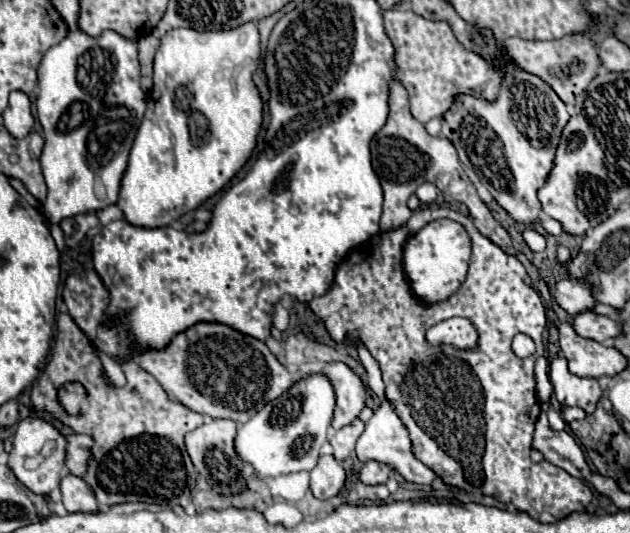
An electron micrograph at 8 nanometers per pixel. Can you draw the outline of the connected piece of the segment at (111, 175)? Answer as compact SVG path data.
M72 30L68 36L52 46L38 68L38 98L36 112L44 132L44 150L40 156L42 174L48 186L48 198L44 202L44 214L52 224L60 224L64 218L76 214L88 214L92 210L104 210L118 202L120 180L126 170L128 154L136 136L136 120L142 122L146 100L140 90L140 64L136 42L118 36L112 30L102 32L98 38Z

